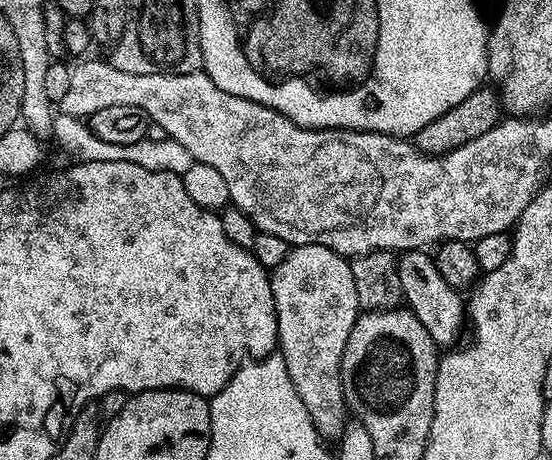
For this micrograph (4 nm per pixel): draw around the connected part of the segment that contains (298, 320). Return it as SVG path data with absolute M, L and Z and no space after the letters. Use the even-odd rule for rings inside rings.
M296 244L273 269L270 278L279 331L278 351L289 370L289 376L293 378L297 394L301 394L301 402L305 402L305 410L309 410L309 418L313 418L313 426L317 426L317 434L324 441L338 441L349 423L349 409L341 382L341 358L345 354L345 342L349 342L349 334L361 314L351 260L329 250L329 246Z

